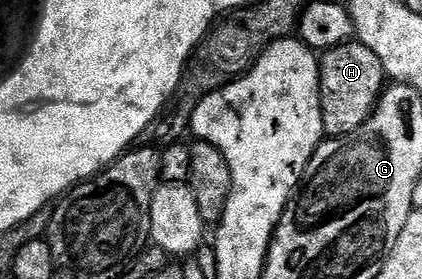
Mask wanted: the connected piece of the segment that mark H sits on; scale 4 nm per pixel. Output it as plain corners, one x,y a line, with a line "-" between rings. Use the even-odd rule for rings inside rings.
360,42
340,44
320,57
321,65
321,117
325,127
325,136
346,136
373,112
378,98
387,87
387,75
384,64
376,56
374,50

